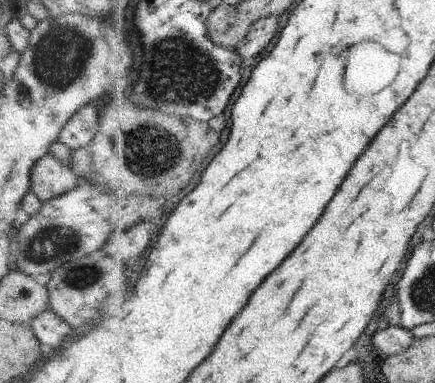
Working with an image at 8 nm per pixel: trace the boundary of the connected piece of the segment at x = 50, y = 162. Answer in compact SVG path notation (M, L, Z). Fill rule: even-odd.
M46 153L34 166L31 172L30 189L40 202L48 202L72 190L80 179L70 167Z

